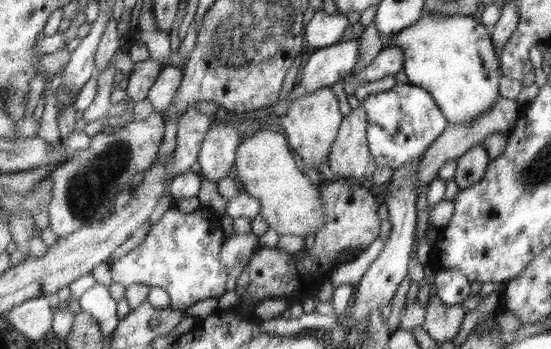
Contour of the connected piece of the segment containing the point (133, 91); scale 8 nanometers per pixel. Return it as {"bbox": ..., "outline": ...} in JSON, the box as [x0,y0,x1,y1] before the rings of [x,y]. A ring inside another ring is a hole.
{"bbox":[125,59,163,104],"outline":[[[153,59],[137,62],[127,80],[128,85],[125,90],[127,98],[133,99],[135,104],[148,99],[148,93],[159,78],[162,68],[163,66]]]}

